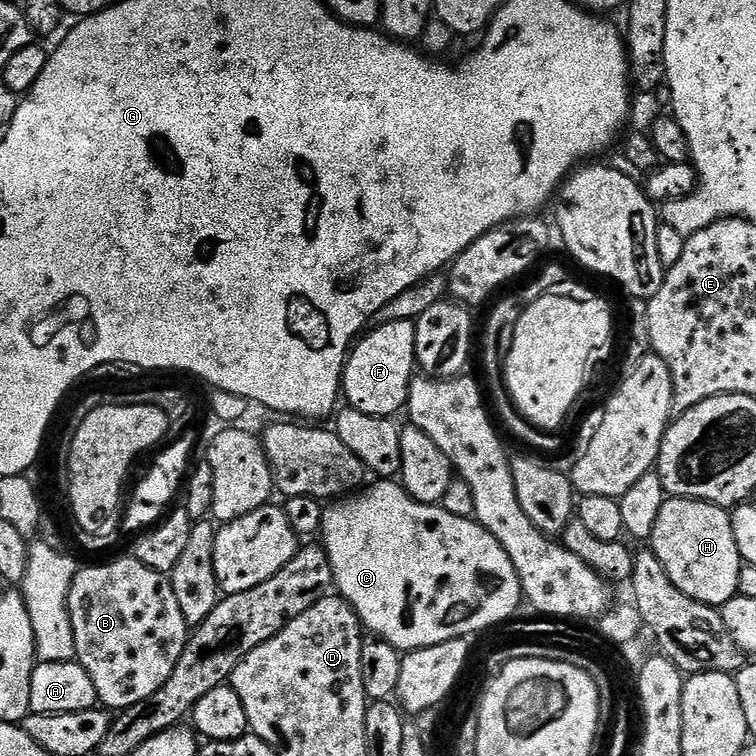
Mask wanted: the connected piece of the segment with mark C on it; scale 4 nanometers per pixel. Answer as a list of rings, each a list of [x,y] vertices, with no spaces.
[[[380,478],[375,482],[377,484],[370,485],[371,483],[369,483],[363,490],[329,503],[324,510],[324,527],[322,529],[322,537],[324,536],[322,547],[330,558],[335,591],[356,611],[361,625],[367,631],[369,628],[372,631],[369,633],[373,637],[385,640],[390,646],[407,654],[416,652],[420,648],[438,646],[442,642],[472,638],[475,632],[484,632],[487,628],[492,628],[495,624],[510,619],[519,610],[524,591],[520,585],[518,574],[514,570],[514,562],[510,562],[506,550],[502,550],[502,546],[483,526],[477,524],[475,519],[458,518],[454,514],[450,514],[439,503],[423,504],[418,502],[406,491],[403,484],[395,479]]]

